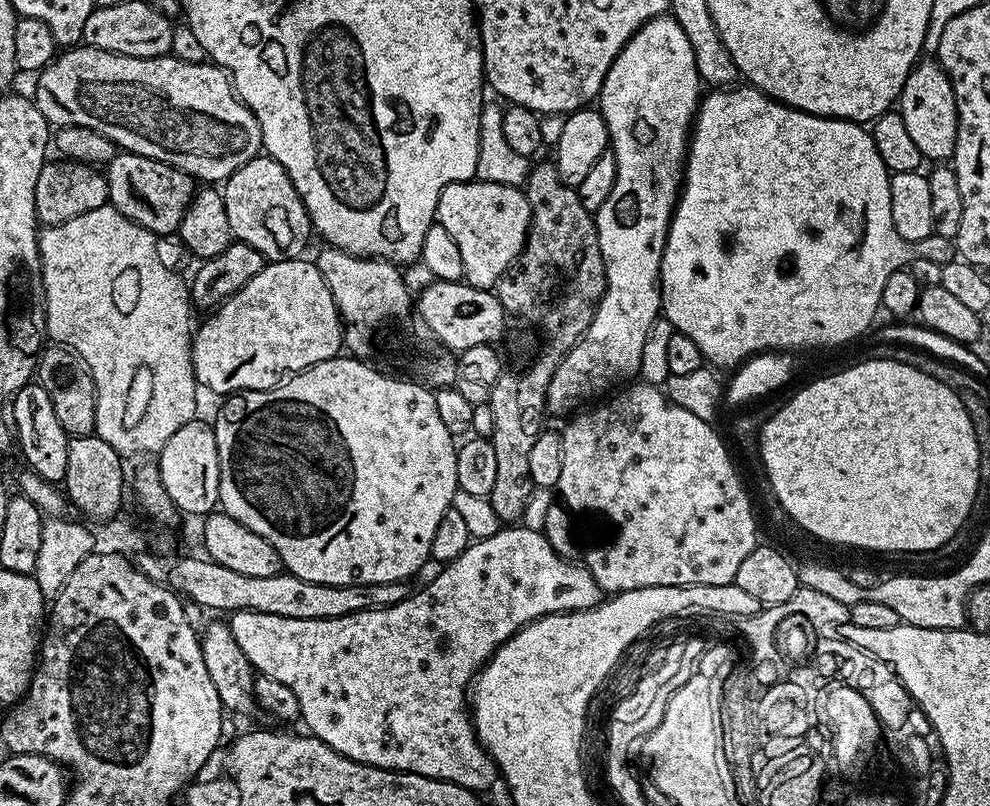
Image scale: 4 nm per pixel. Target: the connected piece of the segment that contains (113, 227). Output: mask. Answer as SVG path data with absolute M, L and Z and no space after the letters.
M106 203L97 209L89 210L76 218L52 227L45 227L39 233L40 238L40 270L44 273L44 305L46 306L46 322L48 323L49 341L76 352L86 362L90 374L94 378L96 397L98 398L98 414L96 415L95 435L101 436L121 457L136 456L139 452L159 454L162 446L170 442L177 430L182 430L190 421L197 419L196 372L192 368L192 337L194 335L194 320L192 312L194 305L190 299L190 288L180 276L175 276L166 265L160 261L160 252L156 249L158 237L155 232L144 228L136 221L126 218L111 203Z

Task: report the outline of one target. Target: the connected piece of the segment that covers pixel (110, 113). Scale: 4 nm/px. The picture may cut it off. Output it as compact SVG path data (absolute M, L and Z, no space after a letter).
M72 46L67 50L61 51L51 64L47 64L38 73L35 80L36 93L34 93L34 99L38 110L42 110L42 114L47 118L49 125L89 128L114 141L117 149L133 152L146 158L154 158L158 162L166 162L178 170L187 172L189 176L200 182L216 182L212 180L223 182L229 176L234 175L246 162L250 162L255 156L261 155L262 152L262 130L260 129L258 118L254 118L254 114L250 109L240 101L239 96L236 94L236 89L232 87L231 76L223 68L219 68L211 62L203 64L186 62L171 54L159 56L158 58L130 58L117 52L107 52L106 50L98 50L87 46Z

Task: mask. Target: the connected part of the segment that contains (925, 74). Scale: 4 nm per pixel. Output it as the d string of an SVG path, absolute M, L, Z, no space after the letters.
M924 58L913 64L900 91L898 111L902 122L906 122L910 139L918 145L920 155L925 161L948 162L953 159L958 127L956 95L950 78L935 59Z

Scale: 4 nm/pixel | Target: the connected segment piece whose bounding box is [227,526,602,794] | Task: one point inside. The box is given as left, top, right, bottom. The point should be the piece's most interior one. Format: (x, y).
(388, 687)

